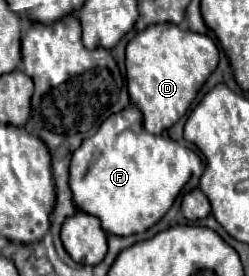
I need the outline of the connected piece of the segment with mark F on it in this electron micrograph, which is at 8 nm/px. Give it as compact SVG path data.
M129 105L107 117L99 131L93 137L87 137L73 153L69 187L77 209L99 217L101 227L107 233L131 235L157 223L173 205L189 177L200 179L204 168L202 159L189 147L165 135L147 133L141 111L135 105Z

